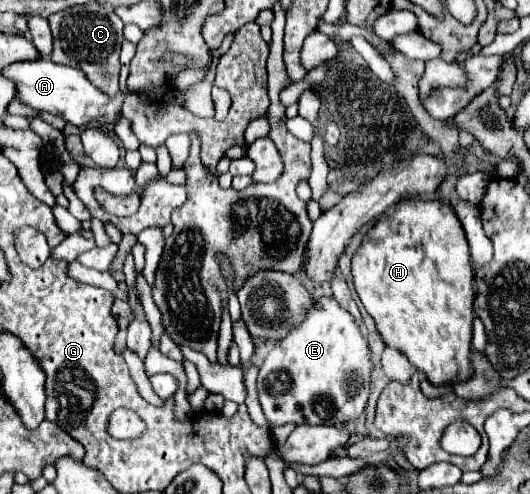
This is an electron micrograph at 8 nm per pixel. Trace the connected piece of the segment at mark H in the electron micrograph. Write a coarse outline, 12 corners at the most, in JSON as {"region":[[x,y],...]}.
{"region":[[408,200],[352,258],[386,346],[472,376],[474,272],[450,206]]}

